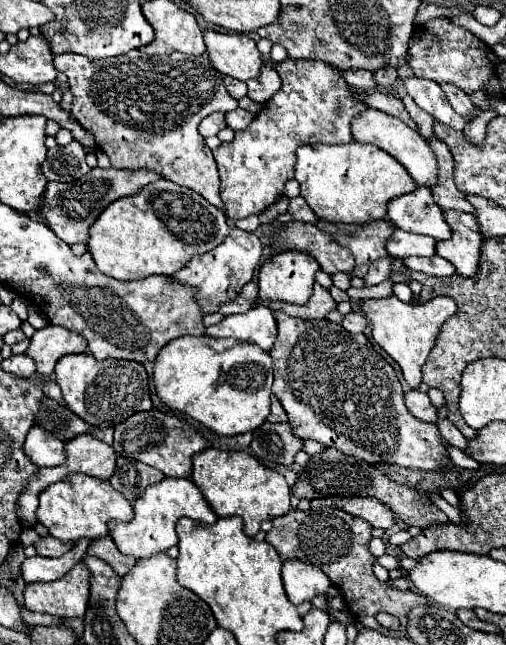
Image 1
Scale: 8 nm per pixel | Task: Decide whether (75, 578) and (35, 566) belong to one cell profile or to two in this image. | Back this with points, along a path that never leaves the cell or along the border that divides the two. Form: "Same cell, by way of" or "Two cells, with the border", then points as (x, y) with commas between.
Two cells, with the border (27, 584), (57, 581), (68, 573), (74, 565), (81, 562)

